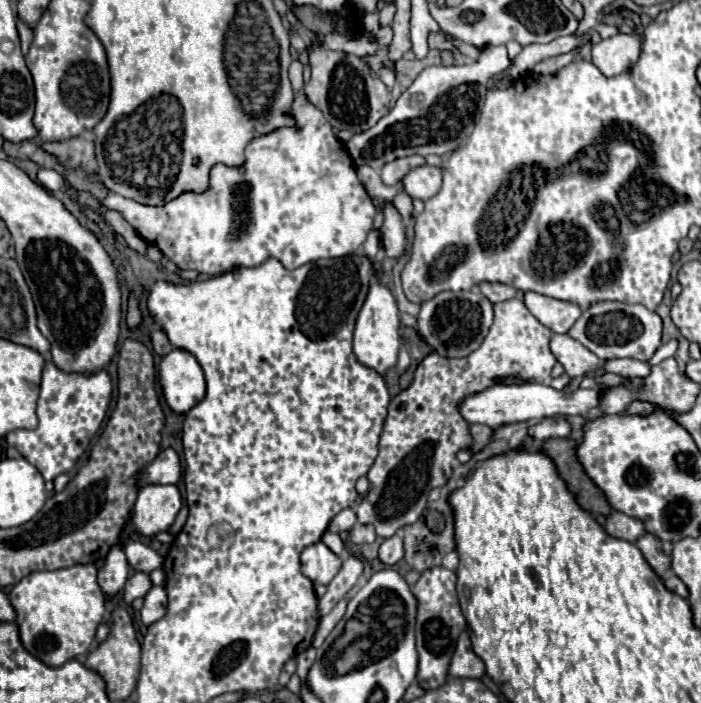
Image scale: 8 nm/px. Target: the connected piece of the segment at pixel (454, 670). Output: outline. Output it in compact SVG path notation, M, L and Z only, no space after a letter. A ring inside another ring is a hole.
M464 630L460 634L460 638L458 638L456 652L452 656L450 676L456 676L456 678L480 678L484 672L486 672L484 662L472 652L468 632Z

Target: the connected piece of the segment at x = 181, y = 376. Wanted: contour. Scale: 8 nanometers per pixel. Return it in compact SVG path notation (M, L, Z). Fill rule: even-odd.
M174 348L162 358L160 384L168 406L182 414L194 408L206 394L204 372L198 360L182 348Z

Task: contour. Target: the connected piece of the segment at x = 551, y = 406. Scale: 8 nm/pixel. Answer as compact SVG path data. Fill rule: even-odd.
M496 384L488 388L486 392L478 392L474 396L468 396L462 402L460 408L462 416L472 422L472 424L486 424L492 430L498 430L506 424L516 424L516 422L536 422L546 416L560 416L560 414L580 414L584 418L594 418L600 416L598 412L598 392L594 388L588 390L574 390L570 394L562 390L554 390L546 384Z

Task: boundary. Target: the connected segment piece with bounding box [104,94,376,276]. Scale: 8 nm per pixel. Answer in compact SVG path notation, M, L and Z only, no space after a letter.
M304 94L294 96L290 114L294 118L294 126L276 128L250 140L246 162L242 166L214 164L210 168L208 188L202 194L182 192L162 206L140 204L132 198L110 194L104 200L104 206L118 210L146 244L158 246L178 268L192 268L206 276L218 276L234 268L258 266L266 258L276 258L292 270L310 260L338 258L358 252L372 230L376 208L356 176L352 158L344 144L334 136L330 122Z

